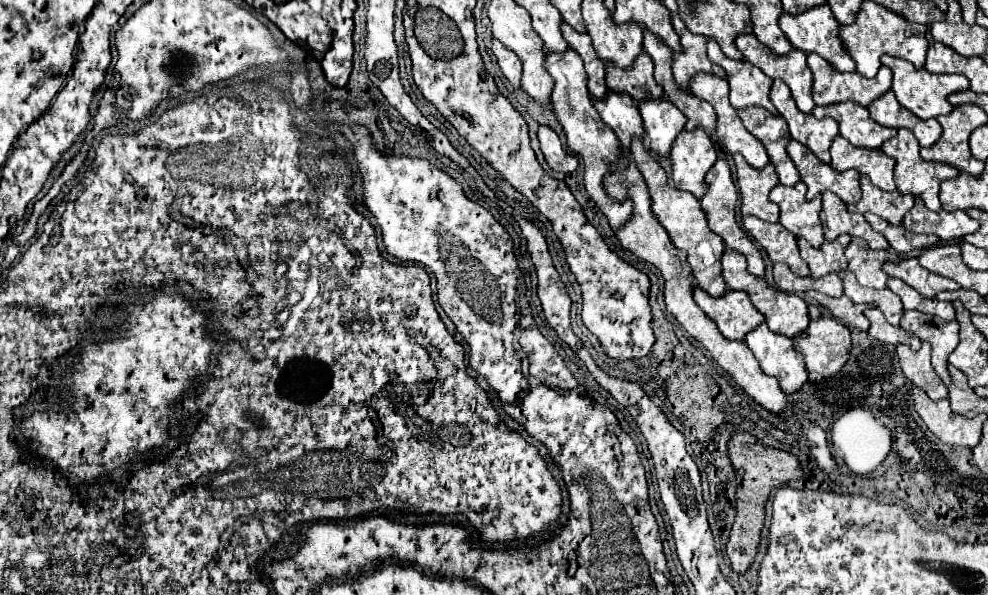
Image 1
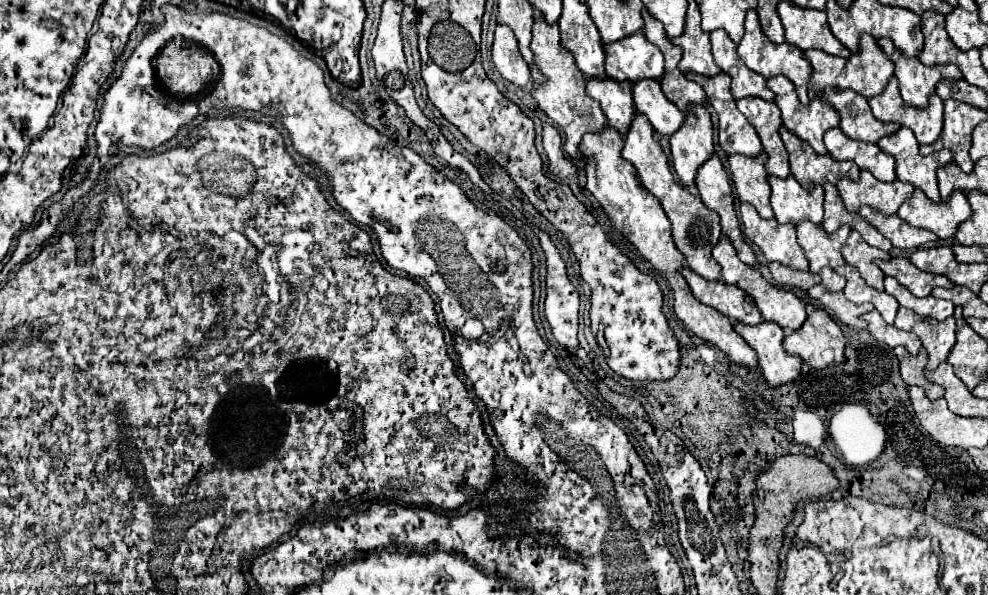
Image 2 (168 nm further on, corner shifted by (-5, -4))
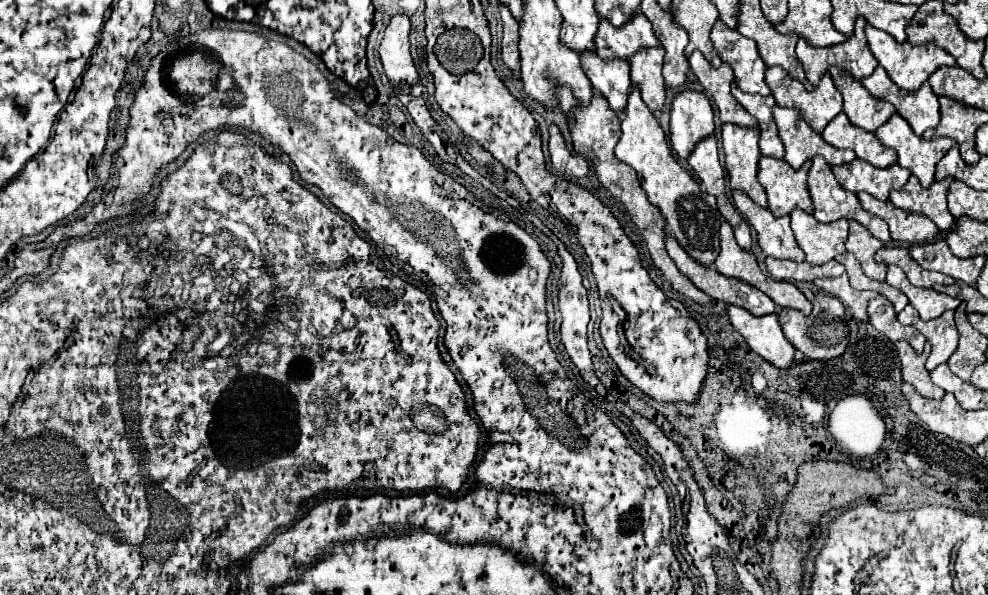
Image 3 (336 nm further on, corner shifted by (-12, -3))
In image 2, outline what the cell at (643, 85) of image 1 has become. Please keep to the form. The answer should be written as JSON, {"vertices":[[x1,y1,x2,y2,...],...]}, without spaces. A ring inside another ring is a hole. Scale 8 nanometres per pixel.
{"vertices":[[639,32,637,36,627,36,617,44,605,44,605,70,607,76,621,82,639,82,643,78,663,78,663,56,661,50,645,40]]}

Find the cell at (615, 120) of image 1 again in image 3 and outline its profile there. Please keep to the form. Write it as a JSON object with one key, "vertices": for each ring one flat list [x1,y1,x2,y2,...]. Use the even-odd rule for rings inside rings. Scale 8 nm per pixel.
{"vertices":[[582,51,582,69,592,81,592,87,600,91,614,111,624,111,624,103,630,93,630,63,626,59,600,59,592,51]]}

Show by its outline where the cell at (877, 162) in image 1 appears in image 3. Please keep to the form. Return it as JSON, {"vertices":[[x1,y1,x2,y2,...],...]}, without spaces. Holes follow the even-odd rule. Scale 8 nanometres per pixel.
{"vertices":[[844,111,824,127,822,137,838,149,852,149,858,159,874,167,890,167,890,163,896,163,896,151,884,147,874,133,854,127]]}

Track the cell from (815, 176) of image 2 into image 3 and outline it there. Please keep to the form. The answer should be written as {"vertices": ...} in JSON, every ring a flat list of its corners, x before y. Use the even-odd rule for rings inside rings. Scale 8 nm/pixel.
{"vertices":[[776,105,772,113,786,149,784,159,792,167,802,167,802,163,806,159,812,159,814,155,824,155,828,165,844,165,850,163,850,159,854,157,852,151,832,147,822,139,822,135,812,131,812,127,802,119,798,109,786,109]]}

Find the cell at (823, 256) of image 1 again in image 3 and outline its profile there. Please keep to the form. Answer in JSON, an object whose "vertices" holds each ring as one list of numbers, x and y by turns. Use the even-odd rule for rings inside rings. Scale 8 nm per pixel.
{"vertices":[[794,209,790,213,790,225,798,245,806,253,806,261,812,265,824,265,836,255,844,253,844,241,848,237,848,221,838,219,834,223,818,223,810,213]]}

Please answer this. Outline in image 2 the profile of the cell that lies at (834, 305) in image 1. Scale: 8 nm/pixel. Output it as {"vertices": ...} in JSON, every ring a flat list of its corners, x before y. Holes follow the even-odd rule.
{"vertices":[[813,286,807,290,807,294,821,302,823,308,827,308,837,320,841,320,843,324,849,324,853,328,867,328,865,320,861,318,861,314,873,310,871,304,853,304,845,298,843,292,827,292,825,288,821,286]]}

